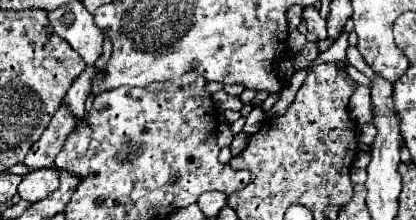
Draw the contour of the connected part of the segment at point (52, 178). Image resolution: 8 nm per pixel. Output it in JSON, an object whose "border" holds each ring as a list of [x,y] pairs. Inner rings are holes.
{"border":[[[43,168],[43,170],[35,170],[27,176],[23,176],[23,180],[19,184],[19,196],[33,204],[33,202],[47,198],[55,188],[59,188],[57,170]]]}

